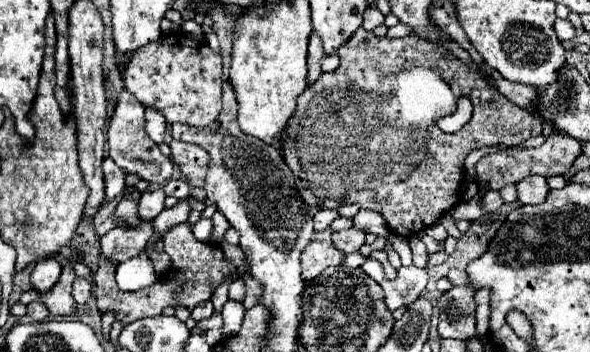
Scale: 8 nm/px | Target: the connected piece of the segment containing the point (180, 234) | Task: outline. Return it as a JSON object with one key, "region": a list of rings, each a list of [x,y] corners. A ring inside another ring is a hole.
{"region":[[[188,223],[176,225],[172,231],[168,231],[162,237],[162,243],[164,243],[164,251],[170,255],[172,267],[170,267],[170,271],[168,271],[166,277],[158,279],[148,289],[140,289],[140,291],[132,291],[132,293],[120,291],[118,285],[116,285],[116,281],[114,281],[118,263],[114,263],[110,259],[104,259],[104,257],[100,259],[100,265],[98,265],[96,273],[94,273],[96,307],[98,307],[100,315],[104,315],[104,313],[110,311],[110,313],[116,315],[116,321],[120,321],[126,327],[126,325],[130,325],[130,323],[134,323],[138,319],[162,315],[162,311],[166,307],[186,307],[186,309],[192,311],[196,305],[210,301],[214,289],[224,279],[240,279],[242,273],[250,273],[250,259],[248,259],[248,255],[244,255],[244,261],[246,261],[244,269],[234,267],[230,263],[230,259],[226,259],[226,255],[220,249],[220,245],[196,241],[196,237],[192,235]]]}

